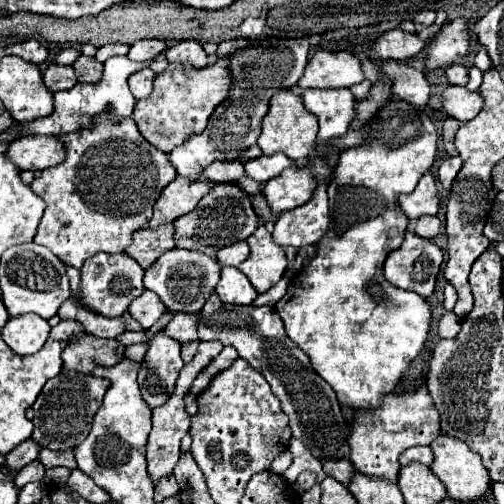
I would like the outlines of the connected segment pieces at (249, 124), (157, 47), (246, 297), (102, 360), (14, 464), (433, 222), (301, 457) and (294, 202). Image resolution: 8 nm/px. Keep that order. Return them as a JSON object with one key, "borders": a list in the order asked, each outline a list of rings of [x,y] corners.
{"borders":[[[[290,39],[290,45],[248,45],[236,49],[228,55],[230,59],[230,77],[232,85],[228,97],[212,113],[204,133],[186,137],[186,141],[174,147],[168,157],[180,177],[188,181],[204,179],[204,169],[212,161],[234,161],[240,159],[244,151],[256,145],[260,137],[260,125],[268,111],[270,99],[274,93],[290,89],[302,77],[304,65],[308,61],[310,43],[308,39]]],[[[140,39],[130,47],[128,57],[132,61],[146,61],[146,59],[154,59],[156,55],[160,55],[166,49],[168,49],[168,45],[162,39]]],[[[222,267],[216,293],[224,303],[232,303],[232,305],[250,305],[258,295],[252,283],[248,281],[248,277],[236,267]]],[[[78,337],[70,341],[62,351],[64,371],[90,373],[98,365],[114,365],[124,357],[124,347],[116,339],[96,339],[96,337]]],[[[30,439],[24,441],[24,443],[20,443],[16,449],[12,449],[12,451],[6,455],[6,469],[8,469],[10,473],[20,471],[20,469],[26,467],[28,463],[36,461],[40,449],[42,449],[42,447],[40,447],[36,441],[30,441]]],[[[424,215],[416,221],[414,231],[416,231],[416,235],[420,235],[424,239],[434,239],[440,233],[440,221],[438,221],[438,217]]],[[[294,437],[290,439],[290,451],[292,451],[294,459],[292,459],[292,465],[284,471],[284,477],[290,483],[298,477],[300,471],[312,471],[312,473],[316,473],[320,477],[320,481],[326,477],[326,473],[322,471],[322,463],[316,457],[312,457],[310,451],[300,441],[296,441]]],[[[300,167],[300,169],[286,169],[278,177],[270,179],[262,189],[262,193],[272,213],[282,213],[292,207],[304,205],[312,197],[314,189],[316,179],[312,177],[310,169]]]]}

